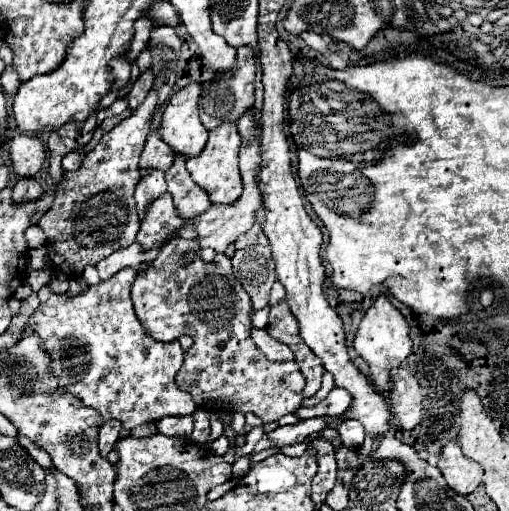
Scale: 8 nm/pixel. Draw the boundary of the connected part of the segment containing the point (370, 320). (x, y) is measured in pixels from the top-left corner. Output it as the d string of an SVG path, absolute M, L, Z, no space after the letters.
M381 293L375 299L375 303L367 309L367 313L363 315L359 329L357 329L357 335L355 335L355 341L353 341L353 347L367 361L377 389L389 391L393 385L389 373L393 367L399 367L411 355L413 341L409 337L409 325L405 321L405 317L399 313L397 307L393 307L393 303L387 299L385 293Z

